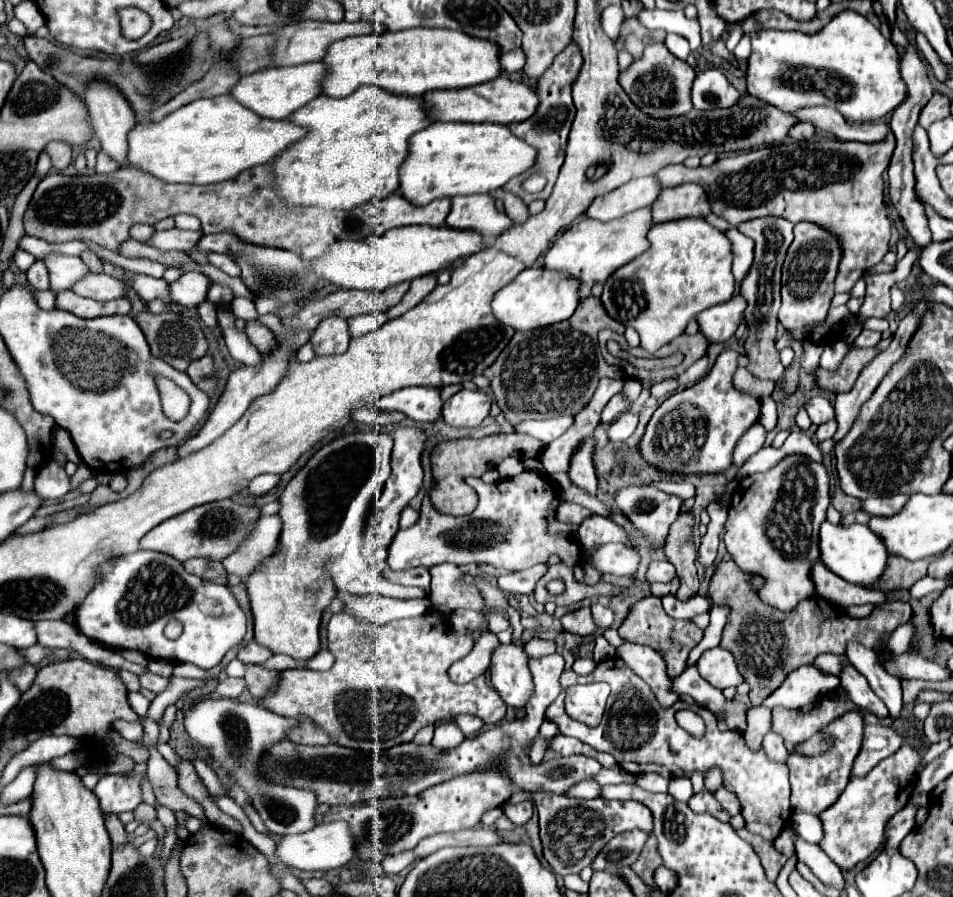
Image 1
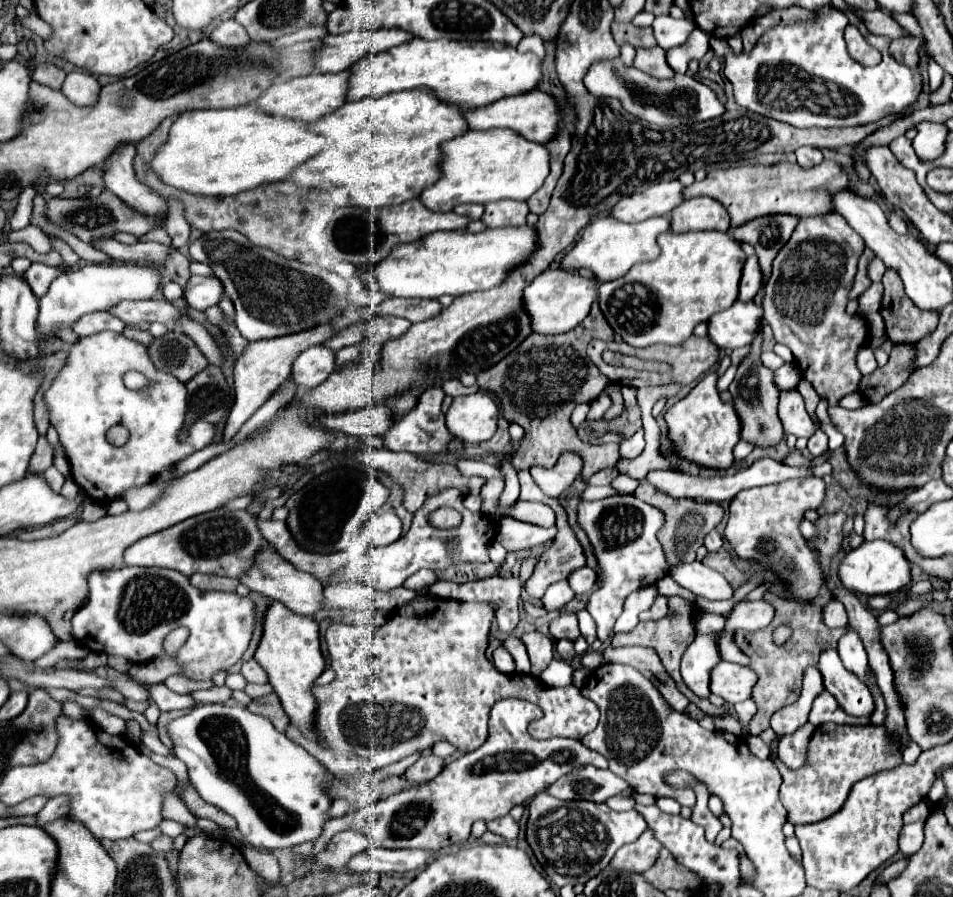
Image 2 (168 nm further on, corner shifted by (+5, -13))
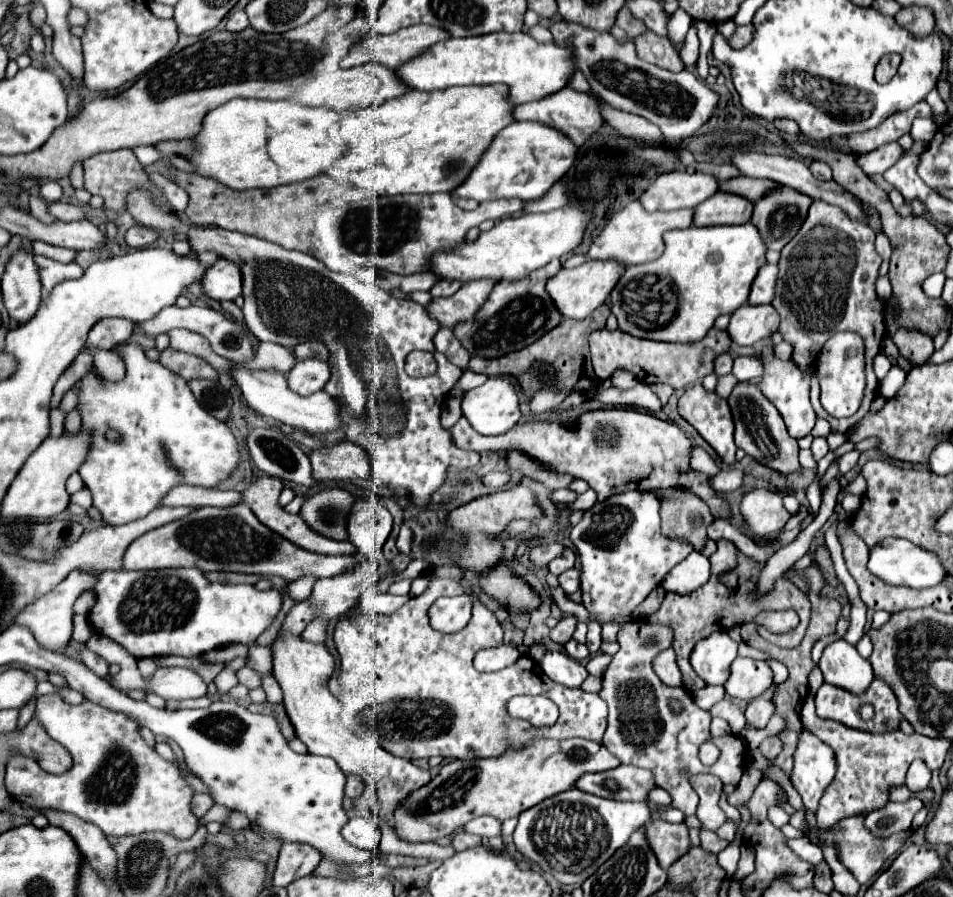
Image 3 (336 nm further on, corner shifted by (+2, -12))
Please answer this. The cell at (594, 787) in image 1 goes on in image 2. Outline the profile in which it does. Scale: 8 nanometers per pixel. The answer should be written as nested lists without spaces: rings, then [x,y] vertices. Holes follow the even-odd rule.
[[[617,796],[617,798],[607,798],[605,804],[611,808],[611,810],[631,810],[635,806],[635,802],[631,798],[623,798],[623,796]]]

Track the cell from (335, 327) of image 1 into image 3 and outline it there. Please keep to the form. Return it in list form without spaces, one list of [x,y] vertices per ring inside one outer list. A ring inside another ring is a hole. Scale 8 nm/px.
[[[306,359],[298,361],[298,365],[286,377],[288,377],[288,387],[294,393],[306,397],[320,391],[326,385],[326,381],[330,379],[330,367],[326,361]]]

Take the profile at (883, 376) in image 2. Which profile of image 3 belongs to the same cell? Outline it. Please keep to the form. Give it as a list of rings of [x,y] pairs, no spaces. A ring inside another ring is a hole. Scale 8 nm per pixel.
[[[898,329],[892,335],[892,341],[896,343],[900,355],[916,365],[922,365],[934,353],[932,337],[928,337],[926,333],[920,333],[918,329]]]

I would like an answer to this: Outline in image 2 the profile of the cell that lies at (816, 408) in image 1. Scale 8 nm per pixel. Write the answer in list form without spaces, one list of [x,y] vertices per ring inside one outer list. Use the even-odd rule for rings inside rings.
[[[797,390],[781,392],[779,418],[781,418],[781,424],[783,424],[787,434],[811,438],[811,434],[817,430],[817,426],[813,424],[809,412],[805,410],[803,398],[801,398],[801,394]]]

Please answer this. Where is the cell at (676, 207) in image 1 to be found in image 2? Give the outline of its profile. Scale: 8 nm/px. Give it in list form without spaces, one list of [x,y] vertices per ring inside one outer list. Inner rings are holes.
[[[689,198],[669,214],[671,232],[689,230],[729,230],[729,214],[713,198]]]

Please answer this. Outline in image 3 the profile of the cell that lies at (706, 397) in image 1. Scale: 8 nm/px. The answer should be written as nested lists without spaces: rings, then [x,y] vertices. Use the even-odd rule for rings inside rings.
[[[694,385],[680,397],[678,413],[714,447],[724,463],[734,465],[734,423],[726,399]]]

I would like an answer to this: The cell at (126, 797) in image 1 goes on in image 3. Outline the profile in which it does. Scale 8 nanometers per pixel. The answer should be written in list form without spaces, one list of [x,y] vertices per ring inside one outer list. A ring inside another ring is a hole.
[[[40,695],[36,699],[34,717],[50,737],[64,743],[64,747],[72,753],[74,765],[62,775],[50,775],[32,757],[24,757],[18,753],[12,755],[6,767],[6,789],[10,795],[26,795],[14,797],[16,801],[38,809],[58,809],[72,813],[82,821],[94,823],[106,835],[114,837],[138,835],[144,831],[166,831],[178,839],[188,839],[194,835],[194,831],[198,829],[198,817],[190,811],[194,789],[184,781],[180,769],[172,761],[160,757],[156,749],[140,737],[140,725],[136,721],[130,721],[126,713],[114,713],[112,709],[104,709],[92,701],[68,705],[58,695]]]

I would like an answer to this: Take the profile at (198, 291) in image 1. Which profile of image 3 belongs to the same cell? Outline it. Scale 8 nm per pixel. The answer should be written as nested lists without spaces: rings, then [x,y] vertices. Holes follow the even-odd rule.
[[[220,257],[212,267],[208,267],[202,279],[202,287],[204,293],[216,301],[236,299],[242,289],[240,269],[236,269],[236,265],[232,265],[228,259]]]

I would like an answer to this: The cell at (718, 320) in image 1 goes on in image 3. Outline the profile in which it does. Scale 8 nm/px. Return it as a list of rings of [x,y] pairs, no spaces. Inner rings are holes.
[[[742,305],[732,313],[728,335],[738,345],[754,345],[758,341],[770,339],[778,331],[780,315],[772,305]]]

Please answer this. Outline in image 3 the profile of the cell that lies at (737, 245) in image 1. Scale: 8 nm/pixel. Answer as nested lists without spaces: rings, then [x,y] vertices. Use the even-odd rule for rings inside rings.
[[[766,262],[764,267],[760,269],[752,291],[750,291],[750,303],[752,305],[760,305],[760,303],[772,303],[772,293],[776,287],[776,279],[778,274],[778,263],[772,264]]]

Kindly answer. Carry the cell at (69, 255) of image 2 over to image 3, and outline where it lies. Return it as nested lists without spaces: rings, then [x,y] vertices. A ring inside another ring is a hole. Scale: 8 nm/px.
[[[30,195],[30,213],[40,219],[40,221],[46,221],[46,223],[52,223],[54,219],[48,215],[46,211],[46,201],[40,197],[40,195]]]

